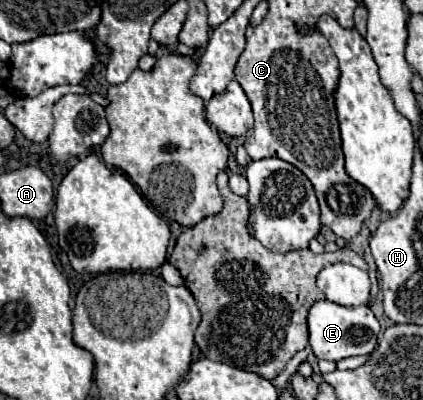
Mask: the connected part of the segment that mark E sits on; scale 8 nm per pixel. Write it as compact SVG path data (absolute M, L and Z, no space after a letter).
M317 301L309 309L309 345L319 359L339 361L353 355L369 355L377 345L379 321L369 307L343 307L331 301Z

